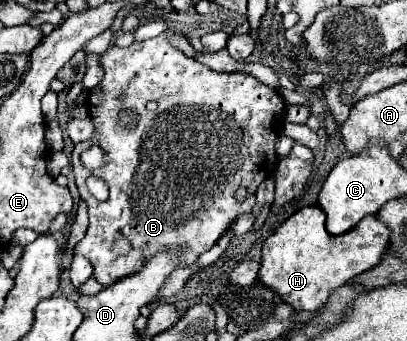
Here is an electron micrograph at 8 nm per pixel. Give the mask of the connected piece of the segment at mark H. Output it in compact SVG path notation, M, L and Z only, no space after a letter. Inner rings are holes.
M304 206L284 220L274 234L270 234L262 246L262 268L258 280L268 284L282 296L284 302L300 310L320 310L326 306L330 294L362 272L382 262L384 250L390 240L388 226L370 214L354 226L348 234L332 236L326 230L326 214L320 206Z

